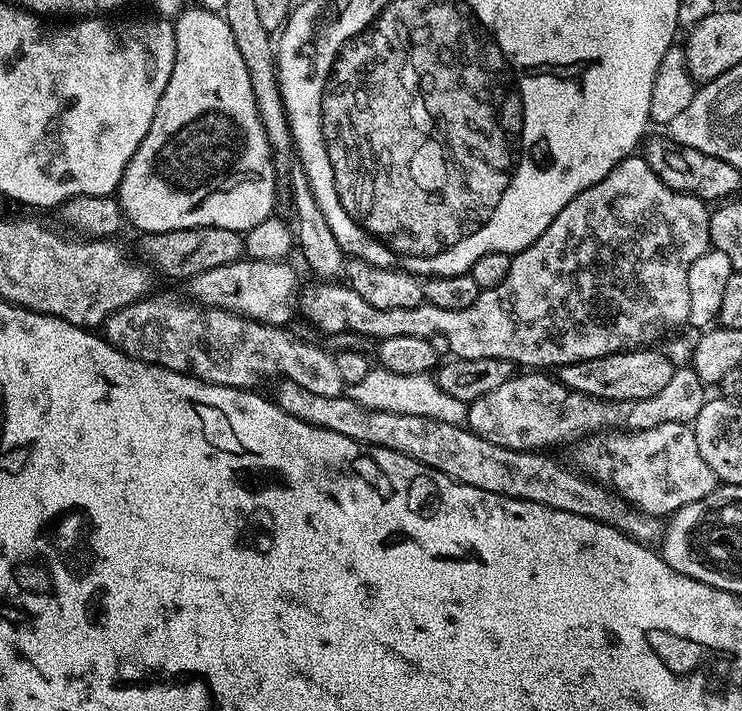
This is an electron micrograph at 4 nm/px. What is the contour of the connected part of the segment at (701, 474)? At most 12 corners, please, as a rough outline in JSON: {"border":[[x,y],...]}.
{"border":[[691,423],[593,432],[593,480],[646,514],[706,498],[716,474]]}

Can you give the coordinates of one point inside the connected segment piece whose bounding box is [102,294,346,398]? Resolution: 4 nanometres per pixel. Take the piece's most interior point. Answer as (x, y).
(221, 347)

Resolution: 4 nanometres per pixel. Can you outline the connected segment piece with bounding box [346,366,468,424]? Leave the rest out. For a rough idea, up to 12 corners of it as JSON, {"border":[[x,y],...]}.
{"border":[[373,366],[346,394],[374,410],[464,424],[431,375]]}

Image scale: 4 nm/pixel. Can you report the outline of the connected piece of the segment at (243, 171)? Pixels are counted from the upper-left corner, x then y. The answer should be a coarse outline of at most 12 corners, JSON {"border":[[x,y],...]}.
{"border":[[219,12],[176,61],[120,179],[137,233],[273,215],[276,161]]}

